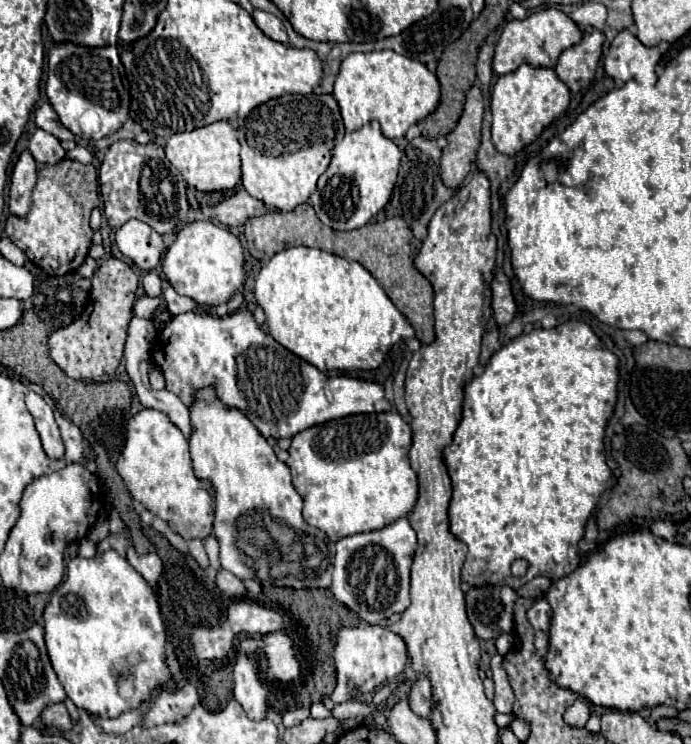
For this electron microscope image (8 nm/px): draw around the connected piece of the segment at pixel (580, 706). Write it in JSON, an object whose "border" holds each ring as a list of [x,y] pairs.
{"border":[[[579,698],[579,700],[577,700],[577,702],[575,702],[567,712],[565,712],[565,722],[567,722],[567,724],[571,724],[571,726],[581,728],[581,726],[585,726],[585,724],[587,724],[589,716],[591,716],[589,704],[587,704],[583,698]]]}

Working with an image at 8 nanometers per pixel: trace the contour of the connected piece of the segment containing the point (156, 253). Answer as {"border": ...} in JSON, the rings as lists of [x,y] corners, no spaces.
{"border":[[[129,220],[115,232],[119,252],[139,268],[155,268],[165,252],[163,238],[145,222]]]}

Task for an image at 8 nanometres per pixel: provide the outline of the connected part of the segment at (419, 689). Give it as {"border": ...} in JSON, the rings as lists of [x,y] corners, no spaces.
{"border":[[[419,676],[413,684],[411,684],[411,690],[407,694],[407,700],[409,700],[409,706],[411,710],[425,718],[431,714],[431,684],[425,676]]]}

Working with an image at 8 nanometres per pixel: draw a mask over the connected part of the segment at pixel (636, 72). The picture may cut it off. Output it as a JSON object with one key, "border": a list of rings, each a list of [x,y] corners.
{"border":[[[623,30],[613,38],[603,66],[613,80],[635,80],[643,86],[653,86],[657,80],[655,66],[667,48],[667,42],[647,48],[629,30]]]}

